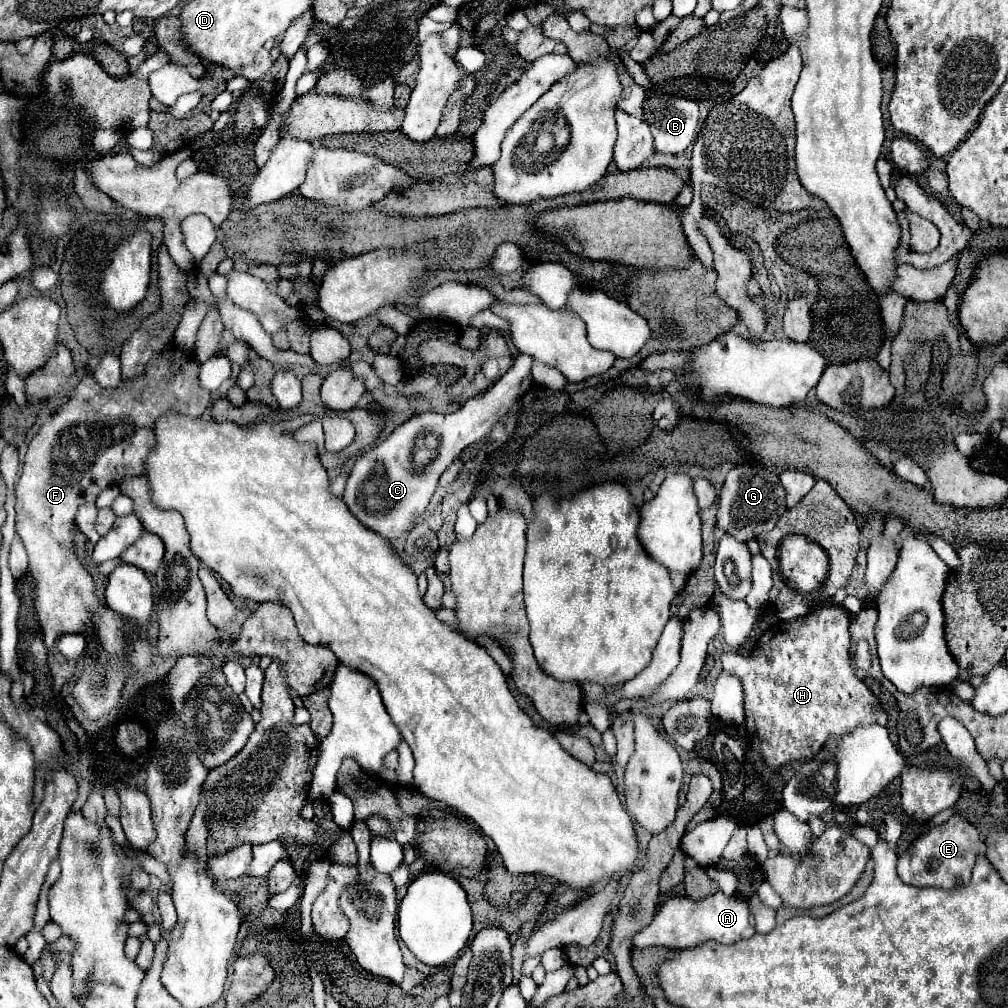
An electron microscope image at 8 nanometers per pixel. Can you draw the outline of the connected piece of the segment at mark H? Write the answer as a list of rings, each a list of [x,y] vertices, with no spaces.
[[[820,600],[806,616],[772,624],[756,642],[752,654],[742,658],[740,654],[722,652],[722,666],[726,672],[740,678],[744,688],[746,732],[750,744],[762,754],[768,768],[778,768],[796,760],[810,760],[816,756],[826,740],[842,738],[862,724],[876,724],[876,710],[880,700],[868,690],[868,686],[856,678],[850,664],[850,616],[842,606]]]

